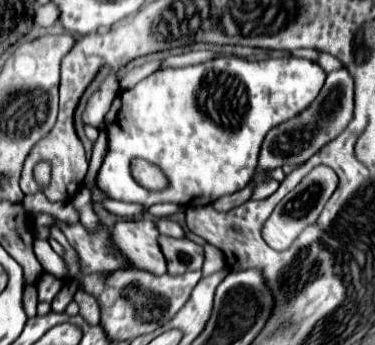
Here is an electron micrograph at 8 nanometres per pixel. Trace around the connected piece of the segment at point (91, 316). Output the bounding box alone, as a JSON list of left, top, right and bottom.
[75,291,101,325]

